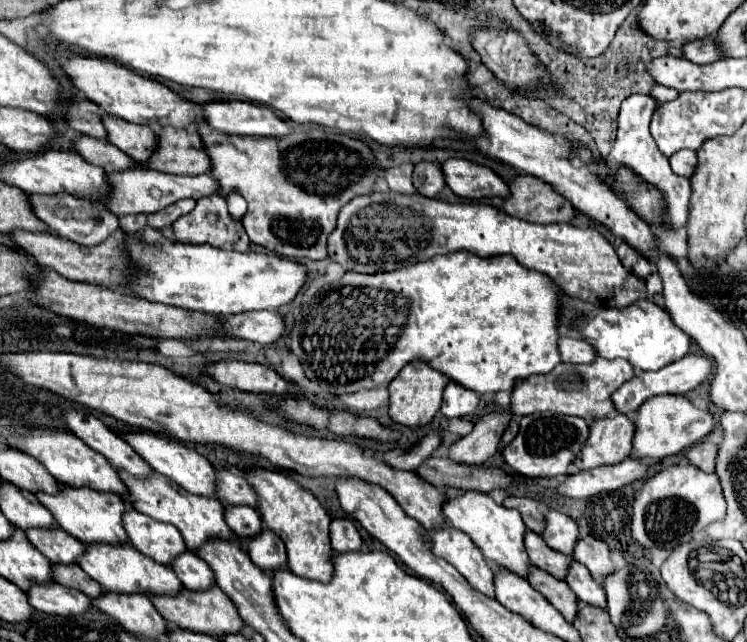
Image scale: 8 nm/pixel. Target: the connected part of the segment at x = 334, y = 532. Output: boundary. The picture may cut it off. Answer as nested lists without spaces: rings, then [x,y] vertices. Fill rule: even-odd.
[[[332,518],[330,544],[332,544],[332,550],[336,550],[336,552],[352,552],[352,550],[360,550],[362,538],[360,538],[356,526],[352,524],[352,520]]]

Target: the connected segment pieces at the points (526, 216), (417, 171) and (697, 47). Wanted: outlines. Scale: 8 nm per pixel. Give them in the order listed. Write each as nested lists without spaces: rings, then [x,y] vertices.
[[[518,176],[508,182],[508,188],[510,194],[500,208],[514,218],[536,224],[554,224],[570,222],[576,214],[574,206],[562,194],[534,176]]]
[[[420,162],[414,166],[412,182],[418,192],[426,198],[436,198],[436,194],[444,188],[444,176],[438,164],[434,162]]]
[[[714,36],[696,40],[696,42],[686,42],[682,46],[682,58],[690,60],[690,62],[696,62],[696,64],[708,64],[708,62],[718,60],[720,52],[716,50]]]

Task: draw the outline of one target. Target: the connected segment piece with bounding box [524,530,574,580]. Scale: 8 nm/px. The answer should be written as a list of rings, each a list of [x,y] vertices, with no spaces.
[[[530,530],[526,532],[526,540],[524,542],[526,542],[526,552],[530,556],[530,562],[536,568],[552,574],[558,580],[566,578],[566,574],[568,574],[568,570],[570,570],[570,566],[574,562],[572,556],[566,556],[566,554],[560,554],[556,550],[550,550],[546,546],[546,542],[538,534],[534,534]]]

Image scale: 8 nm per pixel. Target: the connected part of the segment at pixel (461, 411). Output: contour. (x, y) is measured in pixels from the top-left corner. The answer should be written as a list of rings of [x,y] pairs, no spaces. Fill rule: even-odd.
[[[452,382],[444,390],[444,400],[440,412],[446,418],[462,418],[476,410],[478,406],[478,394],[472,394],[472,390],[460,390],[460,386],[452,386]]]

